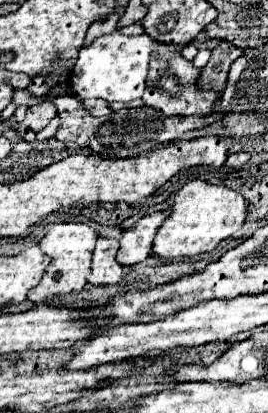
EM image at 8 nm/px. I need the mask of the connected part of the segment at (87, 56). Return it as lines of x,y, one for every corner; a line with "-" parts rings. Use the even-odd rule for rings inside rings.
113,31
109,35
95,39
91,45
81,47
75,67
71,69
69,83
79,99
105,99
105,101
129,103
143,95
151,59
169,61
175,55
179,55
179,47
173,43
155,41
147,33
127,37
121,35
119,31

